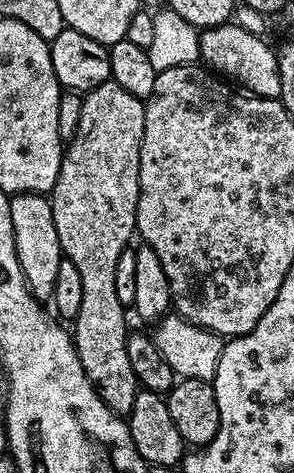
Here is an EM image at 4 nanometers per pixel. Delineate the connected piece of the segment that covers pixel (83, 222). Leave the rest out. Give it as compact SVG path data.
M111 80L98 84L92 90L87 91L83 95L83 100L82 117L78 120L78 132L67 143L66 149L63 151L60 160L60 175L54 184L54 188L50 191L50 201L52 211L54 212L54 228L58 228L58 240L60 241L63 257L71 260L74 268L78 268L78 274L82 276L82 308L78 308L78 316L74 320L74 326L76 326L76 330L74 329L74 341L76 351L78 352L78 360L82 364L90 384L94 384L100 399L116 414L127 416L134 408L138 383L127 351L130 326L128 326L127 316L124 315L127 314L126 307L122 304L122 300L118 300L117 273L118 256L122 256L122 252L129 249L131 242L128 241L134 238L136 234L136 209L138 208L138 196L140 195L140 149L142 148L142 136L144 135L145 103L141 99L130 96L130 92L126 92L126 88L122 88L118 83Z

